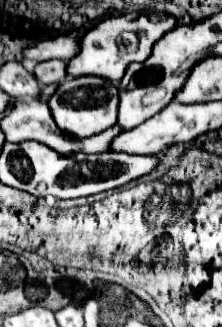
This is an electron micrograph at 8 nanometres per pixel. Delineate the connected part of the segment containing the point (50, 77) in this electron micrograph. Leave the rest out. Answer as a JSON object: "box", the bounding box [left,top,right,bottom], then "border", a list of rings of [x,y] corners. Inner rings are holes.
{"box":[33,60,67,84],"border":[[[47,60],[47,62],[39,62],[33,70],[33,74],[39,78],[41,84],[57,84],[63,78],[67,78],[67,70],[65,70],[65,60]]]}

